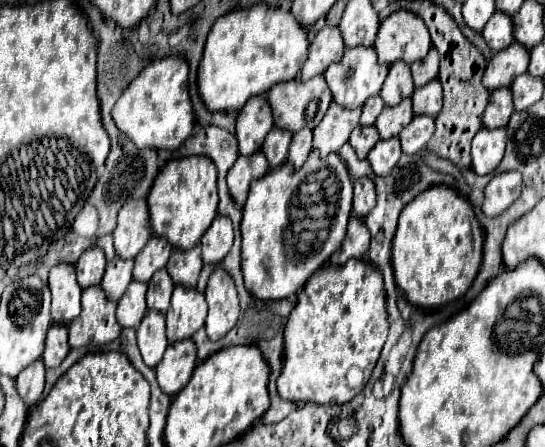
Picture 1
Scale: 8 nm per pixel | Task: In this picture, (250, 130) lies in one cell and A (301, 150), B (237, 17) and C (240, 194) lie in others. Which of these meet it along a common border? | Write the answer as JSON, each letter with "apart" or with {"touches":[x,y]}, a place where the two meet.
{"A":"apart","B":{"touches":[249,98]},"C":{"touches":[249,154]}}

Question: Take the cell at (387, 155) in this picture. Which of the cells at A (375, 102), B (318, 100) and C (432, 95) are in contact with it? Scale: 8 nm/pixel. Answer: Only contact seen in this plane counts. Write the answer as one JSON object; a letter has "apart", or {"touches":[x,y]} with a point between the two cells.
{"A":"apart","B":"apart","C":"apart"}

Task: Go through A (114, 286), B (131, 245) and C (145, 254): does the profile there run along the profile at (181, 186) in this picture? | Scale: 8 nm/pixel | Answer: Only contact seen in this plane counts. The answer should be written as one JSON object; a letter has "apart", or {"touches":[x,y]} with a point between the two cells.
{"A":"apart","B":{"touches":[148,217]},"C":{"touches":[165,239]}}

